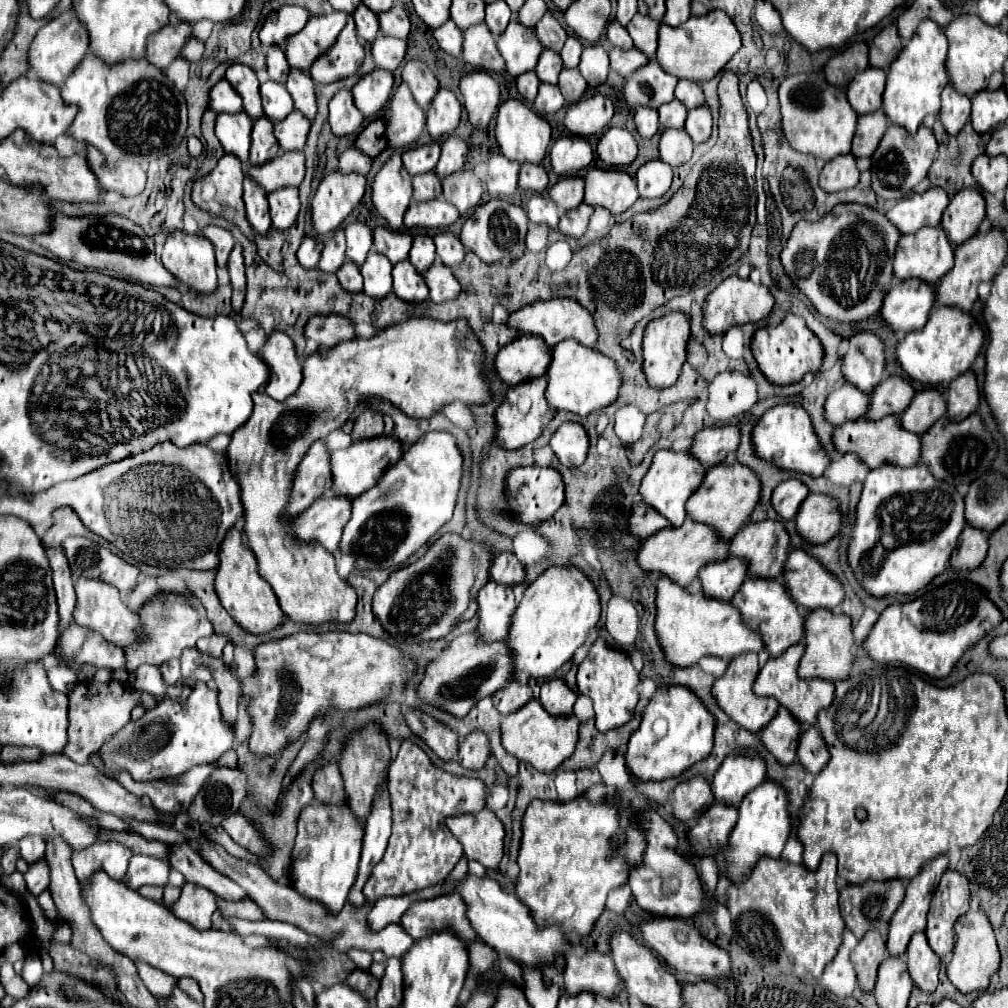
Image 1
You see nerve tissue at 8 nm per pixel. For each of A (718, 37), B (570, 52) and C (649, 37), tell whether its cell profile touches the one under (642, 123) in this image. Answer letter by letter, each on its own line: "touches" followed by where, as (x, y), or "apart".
A: apart
B: apart
C: apart

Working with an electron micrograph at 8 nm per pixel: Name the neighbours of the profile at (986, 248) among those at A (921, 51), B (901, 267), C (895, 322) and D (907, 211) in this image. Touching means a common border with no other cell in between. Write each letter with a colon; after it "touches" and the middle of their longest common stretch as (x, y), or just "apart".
A: apart
B: touches (950, 269)
C: touches (934, 295)
D: apart

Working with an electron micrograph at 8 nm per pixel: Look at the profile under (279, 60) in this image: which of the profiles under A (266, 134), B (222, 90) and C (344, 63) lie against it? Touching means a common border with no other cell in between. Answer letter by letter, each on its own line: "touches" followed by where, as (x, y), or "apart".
A: apart
B: apart
C: apart

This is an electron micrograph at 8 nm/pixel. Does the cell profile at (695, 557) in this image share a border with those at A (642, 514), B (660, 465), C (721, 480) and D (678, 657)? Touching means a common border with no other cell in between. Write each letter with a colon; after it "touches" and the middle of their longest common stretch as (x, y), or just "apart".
A: touches (655, 532)
B: touches (680, 525)
C: touches (708, 526)
D: touches (672, 581)

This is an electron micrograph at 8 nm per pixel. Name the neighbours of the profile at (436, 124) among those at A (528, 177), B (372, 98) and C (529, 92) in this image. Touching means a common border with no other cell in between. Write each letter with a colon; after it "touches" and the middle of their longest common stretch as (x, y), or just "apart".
A: apart
B: apart
C: apart

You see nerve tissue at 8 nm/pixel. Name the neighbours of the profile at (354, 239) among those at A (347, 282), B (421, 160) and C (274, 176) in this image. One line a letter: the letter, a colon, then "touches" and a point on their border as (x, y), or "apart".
A: touches (353, 262)
B: apart
C: apart

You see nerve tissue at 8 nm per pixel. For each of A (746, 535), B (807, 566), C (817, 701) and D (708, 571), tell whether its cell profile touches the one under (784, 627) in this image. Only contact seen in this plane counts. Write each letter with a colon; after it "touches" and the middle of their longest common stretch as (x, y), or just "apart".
A: touches (764, 578)
B: touches (790, 597)
C: touches (785, 650)
D: touches (739, 588)

